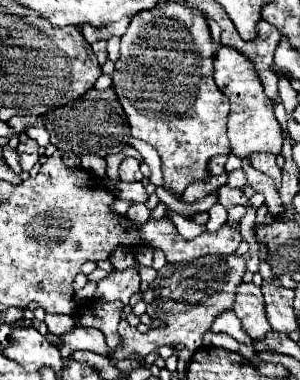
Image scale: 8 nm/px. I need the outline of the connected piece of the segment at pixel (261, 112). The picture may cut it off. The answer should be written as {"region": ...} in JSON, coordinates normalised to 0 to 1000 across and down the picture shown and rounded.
{"region":[[[730,121],[717,142],[717,216],[750,242],[750,253],[770,268],[763,295],[763,368],[770,368],[770,400],[783,411],[837,411],[857,400],[890,405],[930,405],[943,384],[943,347],[937,326],[923,321],[910,300],[910,268],[883,253],[877,221],[863,211],[863,195],[850,189],[843,163],[763,121]]]}

